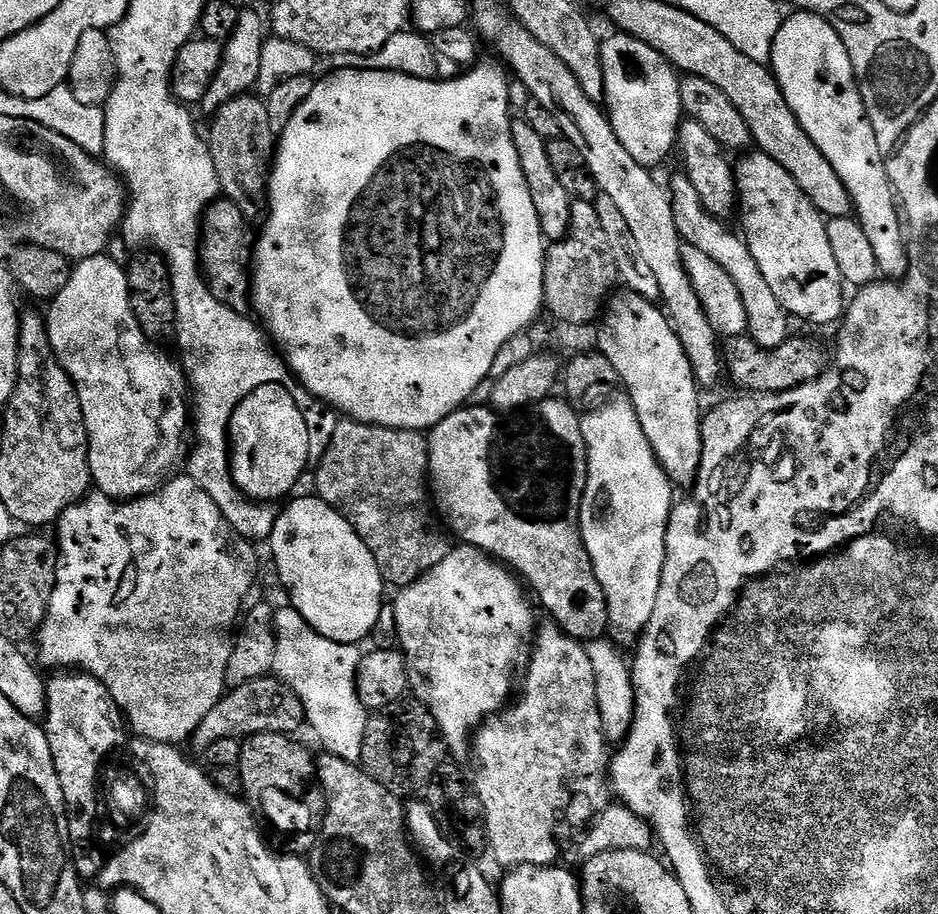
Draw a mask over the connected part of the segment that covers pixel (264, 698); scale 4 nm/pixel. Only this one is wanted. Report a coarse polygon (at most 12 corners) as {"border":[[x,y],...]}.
{"border":[[275,675],[225,691],[190,738],[296,734],[304,707]]}

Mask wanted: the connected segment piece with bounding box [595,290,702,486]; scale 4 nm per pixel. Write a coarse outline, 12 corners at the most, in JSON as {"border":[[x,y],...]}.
{"border":[[617,291],[595,347],[657,462],[695,485],[701,389],[653,301]]}

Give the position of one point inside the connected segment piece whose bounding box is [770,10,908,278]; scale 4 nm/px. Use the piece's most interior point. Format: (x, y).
(812, 66)

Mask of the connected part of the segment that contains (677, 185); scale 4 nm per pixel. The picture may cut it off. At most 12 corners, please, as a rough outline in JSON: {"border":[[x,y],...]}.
{"border":[[687,176],[670,195],[681,241],[734,278],[747,335],[763,348],[790,338],[790,317],[754,254],[705,210]]}

